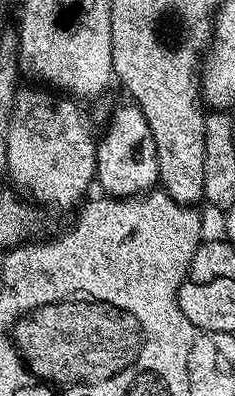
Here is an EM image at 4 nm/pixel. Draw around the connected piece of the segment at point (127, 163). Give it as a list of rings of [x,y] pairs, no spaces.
[[[125,102],[122,108],[117,108],[113,112],[113,117],[109,120],[109,129],[105,133],[100,133],[97,140],[97,175],[95,177],[96,187],[101,187],[100,190],[106,196],[116,196],[117,199],[122,200],[128,196],[143,196],[146,192],[154,191],[158,187],[159,181],[157,179],[157,159],[155,158],[155,138],[151,138],[151,126],[147,126],[147,118],[143,114],[143,110],[138,108],[136,103]]]

